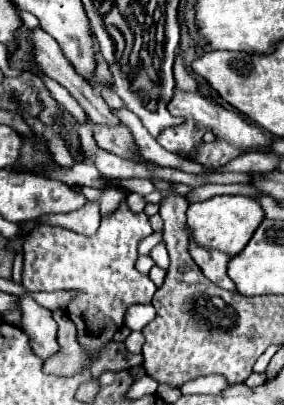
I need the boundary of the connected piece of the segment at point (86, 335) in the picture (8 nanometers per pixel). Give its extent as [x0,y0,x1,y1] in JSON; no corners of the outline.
[21,200,157,356]

